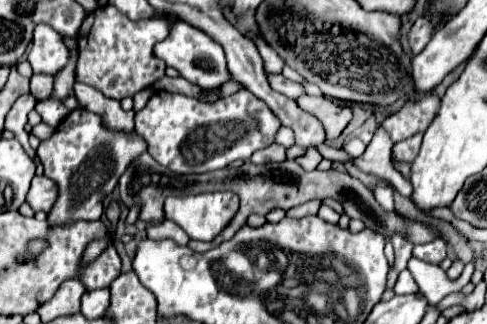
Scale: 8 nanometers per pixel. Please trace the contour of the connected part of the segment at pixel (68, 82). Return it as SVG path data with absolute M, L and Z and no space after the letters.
M71 49L70 54L71 58L68 65L58 75L54 75L54 93L50 99L64 99L74 91L74 70L78 59L77 49Z

